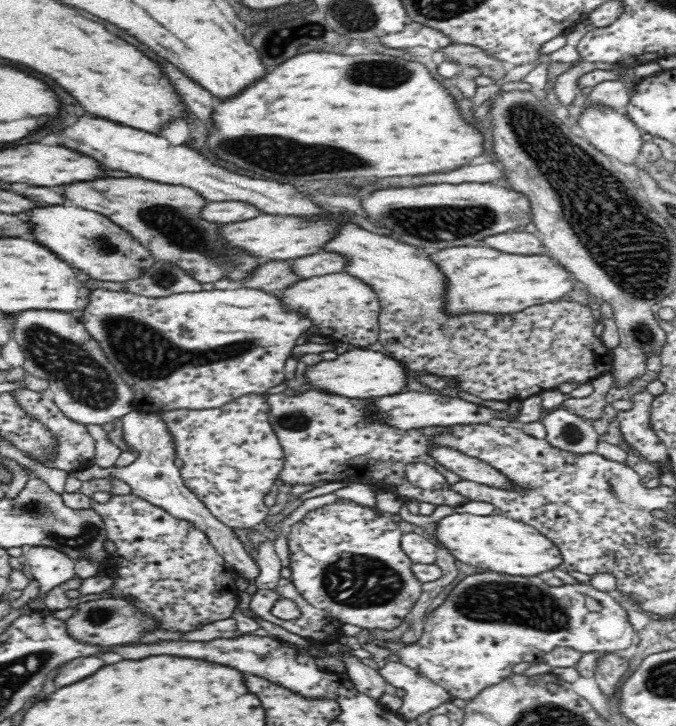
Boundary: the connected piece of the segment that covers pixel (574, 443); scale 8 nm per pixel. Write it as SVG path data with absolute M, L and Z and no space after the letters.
M554 408L540 421L546 426L545 439L552 446L576 454L595 452L599 434L582 416L576 415L572 410Z

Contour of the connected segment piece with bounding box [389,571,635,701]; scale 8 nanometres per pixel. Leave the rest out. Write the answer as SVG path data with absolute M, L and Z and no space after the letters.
M484 571L476 572L466 575L455 587L449 592L445 601L440 606L434 609L425 618L423 624L423 634L416 644L404 645L403 643L389 644L389 647L394 647L395 654L400 658L400 663L409 666L418 673L423 674L426 678L432 680L436 684L442 686L448 691L451 698L460 698L465 701L471 701L480 691L483 691L486 687L492 686L502 682L505 678L512 676L514 673L513 668L520 662L529 662L531 665L542 661L543 656L554 650L556 647L568 647L579 650L580 652L618 652L618 650L624 650L632 644L632 638L634 638L634 627L630 624L629 614L618 604L618 601L614 600L609 593L602 592L593 588L586 583L564 583L561 586L548 585L546 581L538 576L512 576L511 574L502 574L500 572Z

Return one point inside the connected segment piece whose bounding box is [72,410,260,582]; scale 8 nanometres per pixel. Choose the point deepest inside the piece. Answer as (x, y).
(153, 477)

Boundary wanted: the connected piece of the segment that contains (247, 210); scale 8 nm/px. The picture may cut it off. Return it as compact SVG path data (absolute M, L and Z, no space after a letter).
M238 201L209 202L200 210L202 219L220 224L250 220L258 215L260 215L260 211L256 207Z

